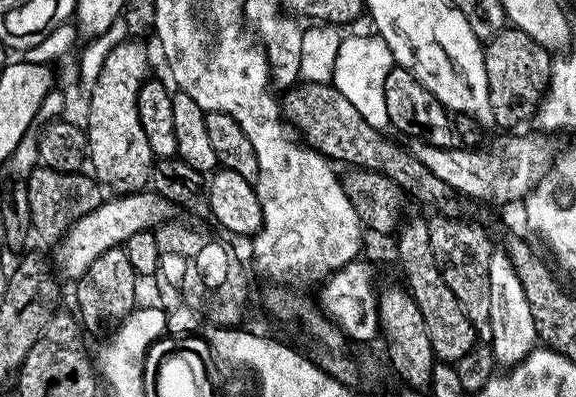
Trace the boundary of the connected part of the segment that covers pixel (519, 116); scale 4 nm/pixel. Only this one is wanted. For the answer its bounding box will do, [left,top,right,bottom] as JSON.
[486,28,552,126]

